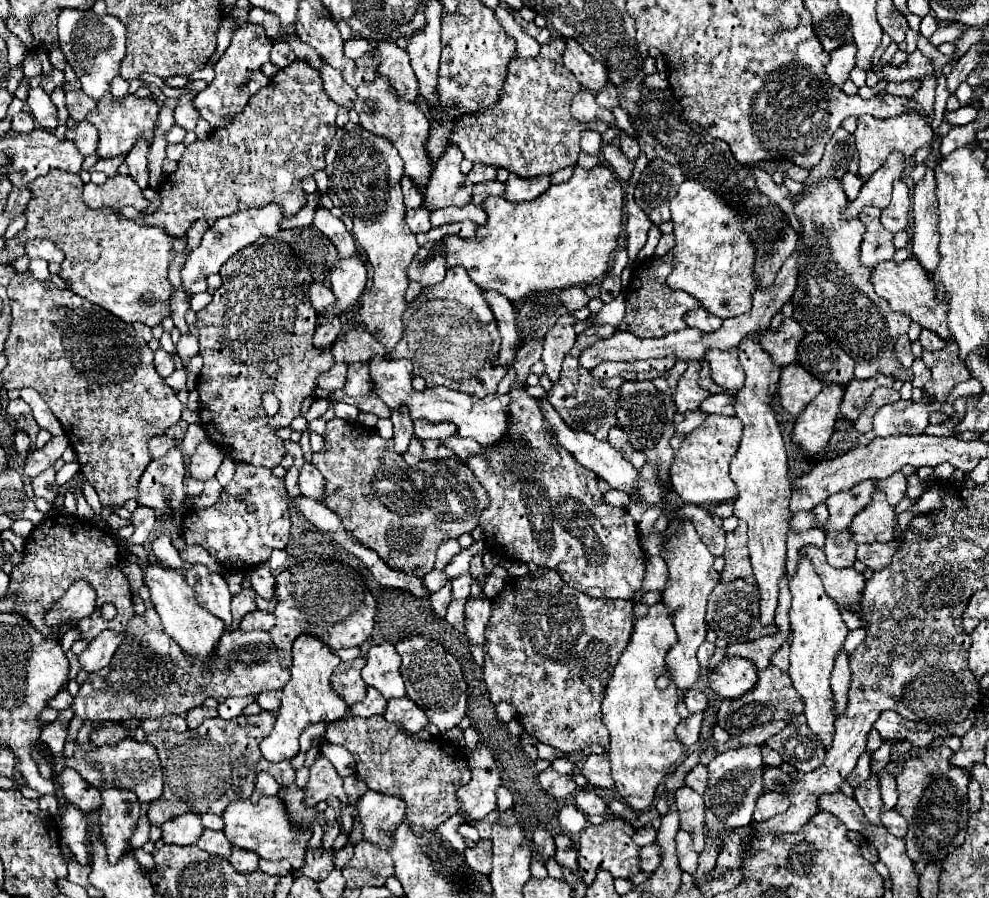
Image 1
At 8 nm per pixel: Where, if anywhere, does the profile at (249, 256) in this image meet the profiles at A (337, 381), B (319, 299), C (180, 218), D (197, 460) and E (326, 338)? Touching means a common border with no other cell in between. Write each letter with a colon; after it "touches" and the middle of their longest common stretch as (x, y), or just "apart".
A: touches (323, 373)
B: touches (309, 298)
C: apart
D: touches (216, 443)
E: touches (313, 342)

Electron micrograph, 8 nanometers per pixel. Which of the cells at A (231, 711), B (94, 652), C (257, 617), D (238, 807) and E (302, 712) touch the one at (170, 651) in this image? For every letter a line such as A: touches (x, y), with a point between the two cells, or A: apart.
A: touches (240, 696)
B: touches (112, 656)
C: touches (252, 630)
D: apart
E: touches (288, 679)

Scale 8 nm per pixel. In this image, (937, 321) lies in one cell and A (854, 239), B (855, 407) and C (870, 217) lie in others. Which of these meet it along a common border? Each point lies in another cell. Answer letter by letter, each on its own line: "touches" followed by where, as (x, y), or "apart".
A: touches (886, 299)
B: apart
C: touches (882, 262)

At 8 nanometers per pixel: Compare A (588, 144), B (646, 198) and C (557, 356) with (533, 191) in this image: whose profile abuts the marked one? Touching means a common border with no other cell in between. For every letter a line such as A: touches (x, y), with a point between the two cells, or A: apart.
A: apart
B: apart
C: apart

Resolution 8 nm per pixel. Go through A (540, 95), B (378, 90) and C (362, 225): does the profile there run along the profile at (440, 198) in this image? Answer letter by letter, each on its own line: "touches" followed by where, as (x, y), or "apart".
A: touches (459, 148)
B: touches (428, 180)
C: apart

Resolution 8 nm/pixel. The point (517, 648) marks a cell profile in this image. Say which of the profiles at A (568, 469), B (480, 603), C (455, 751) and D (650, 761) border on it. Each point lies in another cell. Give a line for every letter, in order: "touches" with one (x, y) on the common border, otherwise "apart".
A: touches (582, 591)
B: touches (487, 623)
C: apart
D: touches (609, 682)

